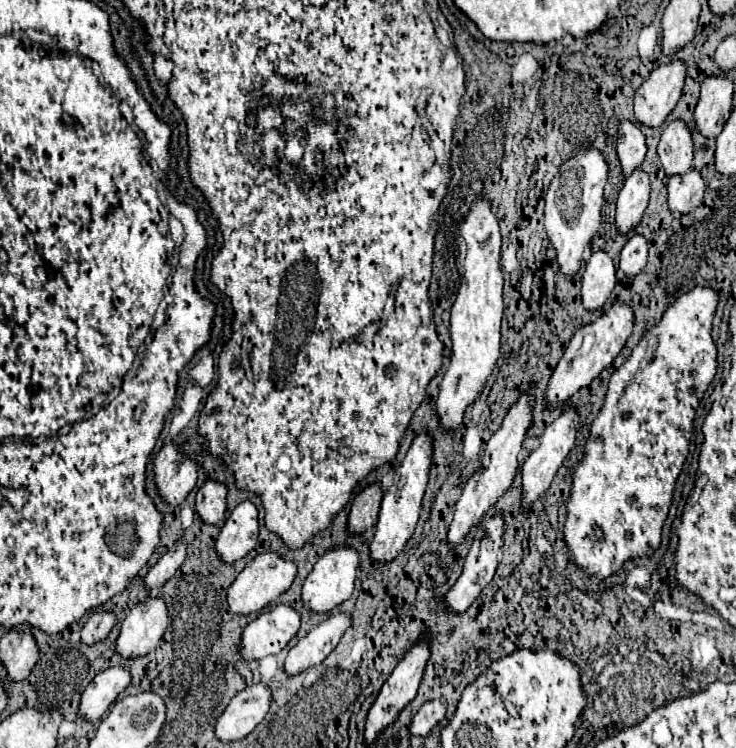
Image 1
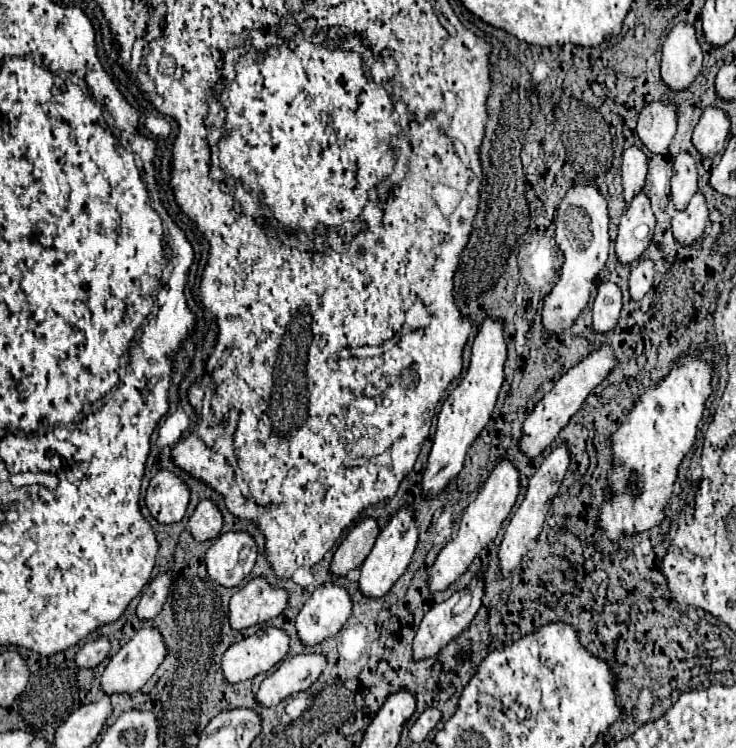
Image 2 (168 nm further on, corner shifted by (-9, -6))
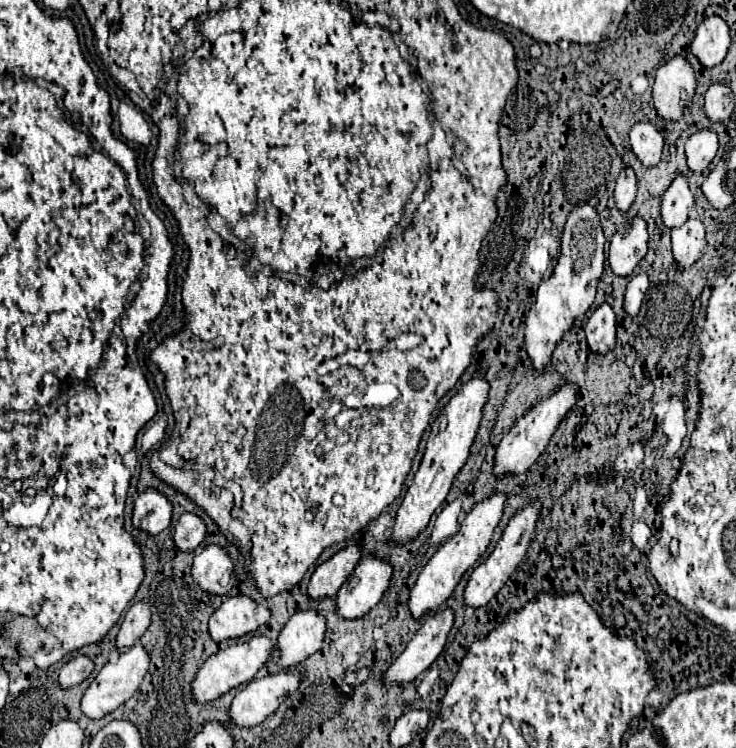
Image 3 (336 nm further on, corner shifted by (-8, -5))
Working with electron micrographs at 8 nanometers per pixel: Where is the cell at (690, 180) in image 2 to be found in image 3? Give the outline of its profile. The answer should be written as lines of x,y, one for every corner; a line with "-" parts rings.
677,175
661,201
663,225
669,229
681,227
687,221
691,207
693,207
693,193
687,185
687,179
683,175

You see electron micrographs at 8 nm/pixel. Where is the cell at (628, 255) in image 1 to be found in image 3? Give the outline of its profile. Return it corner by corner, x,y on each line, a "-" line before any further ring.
637,273
631,277
629,285
627,285
627,291
625,291
625,305
623,309
627,311
629,317
635,317
641,303
643,303
643,297
645,297
645,291
649,287
649,279
647,279
647,273

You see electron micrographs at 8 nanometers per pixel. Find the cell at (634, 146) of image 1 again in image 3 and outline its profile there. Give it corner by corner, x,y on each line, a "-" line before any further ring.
627,167
619,173
617,183
615,183
615,193
613,193
615,207
621,213
627,213
629,207
633,205
633,201
635,201
635,193
637,193
637,179
635,179
633,169

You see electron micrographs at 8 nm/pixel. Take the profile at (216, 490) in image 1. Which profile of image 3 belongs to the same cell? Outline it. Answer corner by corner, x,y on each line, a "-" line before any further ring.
183,513
173,529
177,551
195,551
205,539
205,523
195,513

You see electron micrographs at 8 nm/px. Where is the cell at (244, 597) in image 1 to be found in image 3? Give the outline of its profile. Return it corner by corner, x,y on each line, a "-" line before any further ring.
229,597
209,617
209,635
213,641
227,641
245,633
255,633
271,617
271,611
249,597

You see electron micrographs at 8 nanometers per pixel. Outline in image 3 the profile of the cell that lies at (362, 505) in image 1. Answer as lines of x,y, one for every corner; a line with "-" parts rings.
349,545
347,549
341,549
331,559
321,563
311,575
311,581
307,585
307,597
317,601
337,595
345,579
349,579
355,565
359,563
359,557
361,549
357,545

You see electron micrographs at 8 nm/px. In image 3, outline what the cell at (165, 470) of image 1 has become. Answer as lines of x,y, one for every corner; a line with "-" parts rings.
147,489
135,501
133,527
141,529
149,535
157,535
169,527
171,511
173,511
173,507
165,495
161,495
155,489

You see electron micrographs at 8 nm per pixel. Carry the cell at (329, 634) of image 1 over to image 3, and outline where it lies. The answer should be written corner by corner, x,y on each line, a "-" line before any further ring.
287,669
277,675
253,679
233,697
229,705
229,719
237,727
259,725
271,713
275,713
275,709
285,701
287,695
299,689
301,677
303,675
295,669

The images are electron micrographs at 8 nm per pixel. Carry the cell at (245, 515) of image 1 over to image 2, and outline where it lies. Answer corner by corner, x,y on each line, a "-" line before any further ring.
226,532
206,552
208,574
222,586
238,586
250,574
256,556
258,544
248,532

